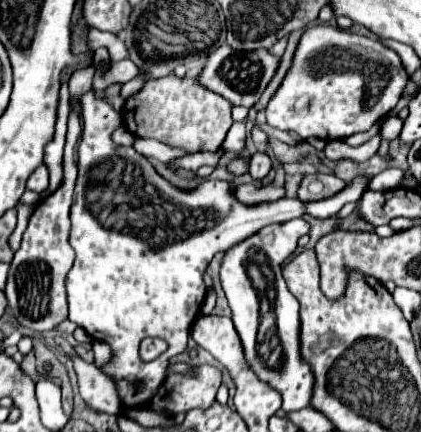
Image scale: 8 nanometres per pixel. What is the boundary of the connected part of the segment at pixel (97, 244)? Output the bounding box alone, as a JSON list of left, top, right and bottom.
[66,90,372,408]

